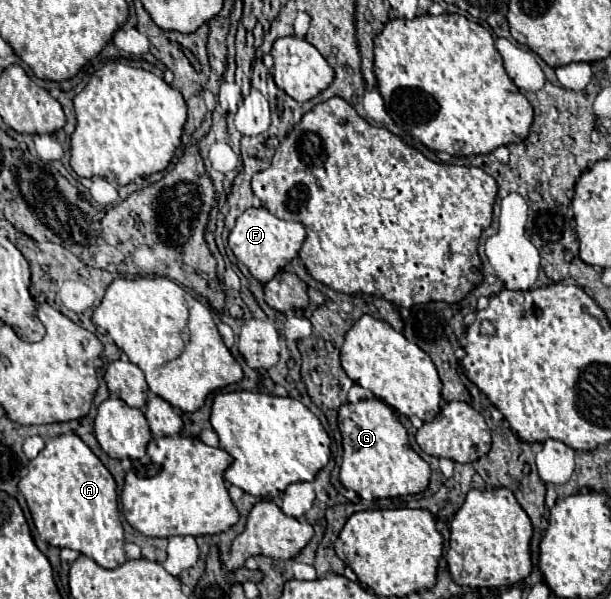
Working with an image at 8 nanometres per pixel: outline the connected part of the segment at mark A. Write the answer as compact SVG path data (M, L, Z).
M59 435L47 441L45 449L29 463L27 475L19 481L35 529L53 547L75 549L105 569L127 561L125 533L119 516L118 493L113 475L77 435Z

